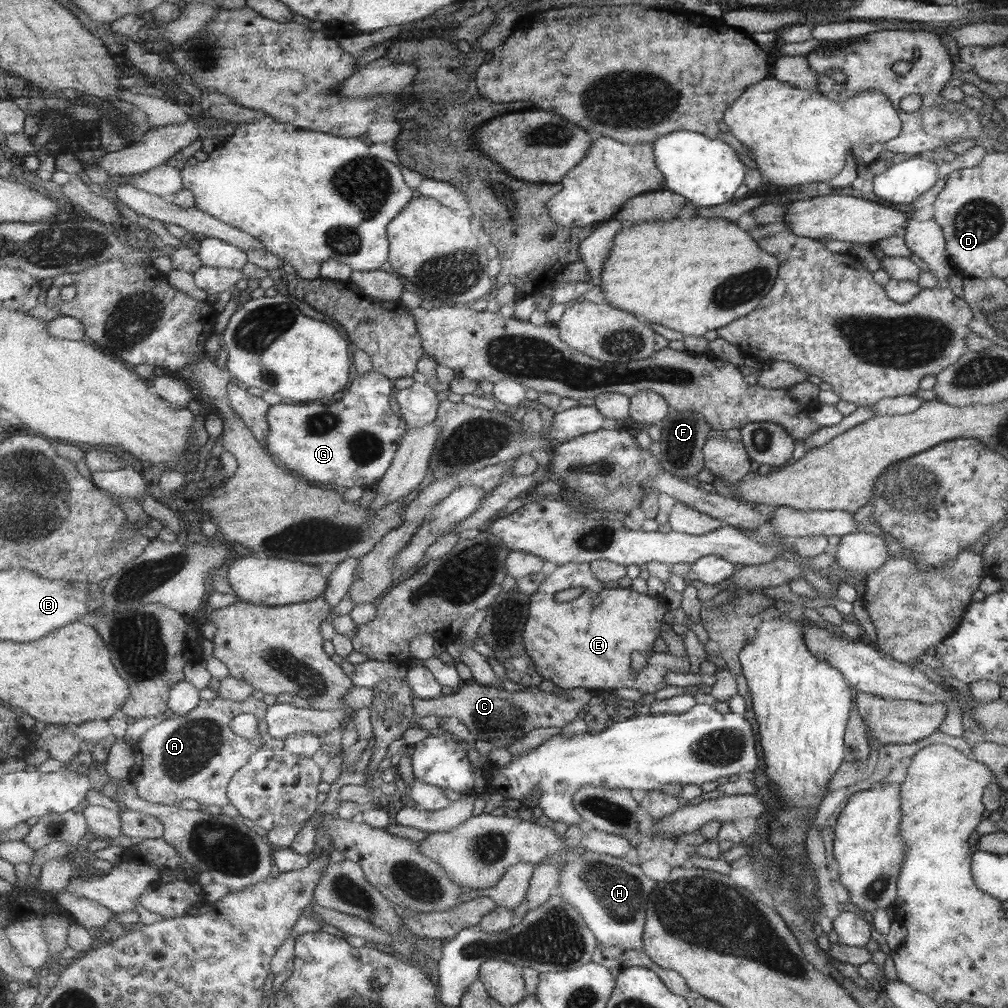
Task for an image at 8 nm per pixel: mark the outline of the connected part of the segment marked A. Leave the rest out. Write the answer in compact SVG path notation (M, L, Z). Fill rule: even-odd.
M217 695L211 701L202 700L187 716L173 716L148 730L139 742L131 744L136 759L129 779L136 785L140 797L160 807L180 805L187 798L204 807L227 806L230 803L228 786L231 779L248 763L251 755L263 746L259 734L254 740L247 740L232 730L234 719L241 714L264 717L268 714L268 705L253 696L243 702L235 702Z

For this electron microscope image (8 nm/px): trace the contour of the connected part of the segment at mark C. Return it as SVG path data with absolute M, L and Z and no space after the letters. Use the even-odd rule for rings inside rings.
M468 682L457 693L443 695L436 699L413 699L415 714L421 717L457 717L475 735L483 736L493 744L493 748L505 747L518 741L531 730L538 728L562 728L582 715L582 708L593 693L587 688L569 688L567 693L553 695L539 691L507 692L500 685L481 685ZM569 698L571 699L568 699Z

